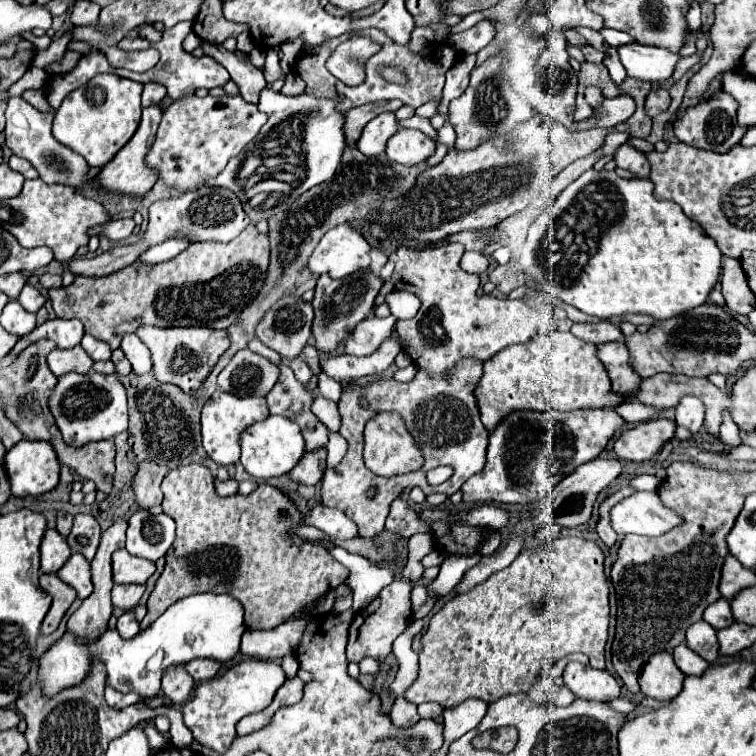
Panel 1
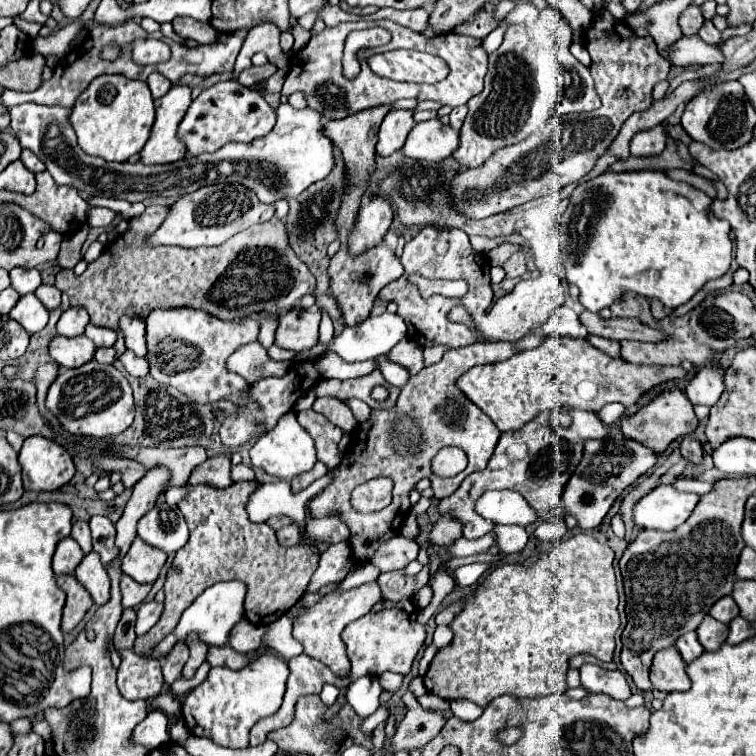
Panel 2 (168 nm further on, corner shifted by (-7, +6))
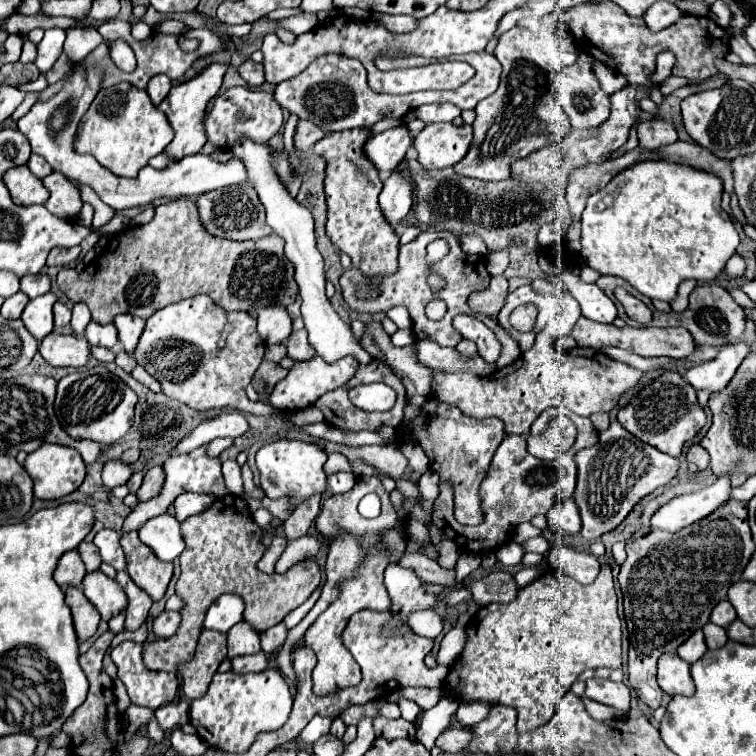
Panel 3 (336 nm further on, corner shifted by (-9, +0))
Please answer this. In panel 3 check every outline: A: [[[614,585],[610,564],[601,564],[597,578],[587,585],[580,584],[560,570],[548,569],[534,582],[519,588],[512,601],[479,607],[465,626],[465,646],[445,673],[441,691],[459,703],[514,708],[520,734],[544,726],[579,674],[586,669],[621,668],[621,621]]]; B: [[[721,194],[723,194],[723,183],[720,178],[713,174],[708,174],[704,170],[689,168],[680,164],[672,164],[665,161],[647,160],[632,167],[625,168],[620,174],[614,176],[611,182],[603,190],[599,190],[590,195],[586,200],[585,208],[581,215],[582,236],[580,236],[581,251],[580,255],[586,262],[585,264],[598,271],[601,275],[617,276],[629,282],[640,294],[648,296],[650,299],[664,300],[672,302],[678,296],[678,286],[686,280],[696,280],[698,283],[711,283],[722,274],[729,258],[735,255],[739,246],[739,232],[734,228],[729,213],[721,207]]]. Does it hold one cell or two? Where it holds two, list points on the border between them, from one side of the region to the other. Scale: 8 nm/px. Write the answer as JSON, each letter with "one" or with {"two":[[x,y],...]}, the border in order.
{"A":"one","B":"one"}

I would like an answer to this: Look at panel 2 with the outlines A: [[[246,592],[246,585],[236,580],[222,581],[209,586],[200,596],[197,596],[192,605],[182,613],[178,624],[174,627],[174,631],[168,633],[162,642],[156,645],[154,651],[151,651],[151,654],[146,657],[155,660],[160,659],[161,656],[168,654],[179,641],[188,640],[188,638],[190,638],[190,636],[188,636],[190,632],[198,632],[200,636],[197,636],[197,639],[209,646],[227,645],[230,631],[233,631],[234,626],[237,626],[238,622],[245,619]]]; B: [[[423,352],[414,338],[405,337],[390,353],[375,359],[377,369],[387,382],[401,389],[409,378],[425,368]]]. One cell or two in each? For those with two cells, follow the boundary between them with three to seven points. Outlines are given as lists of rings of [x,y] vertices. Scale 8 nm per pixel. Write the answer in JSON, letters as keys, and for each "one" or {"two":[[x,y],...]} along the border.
{"A":"one","B":{"two":[[384,356],[401,365],[410,377]]}}

